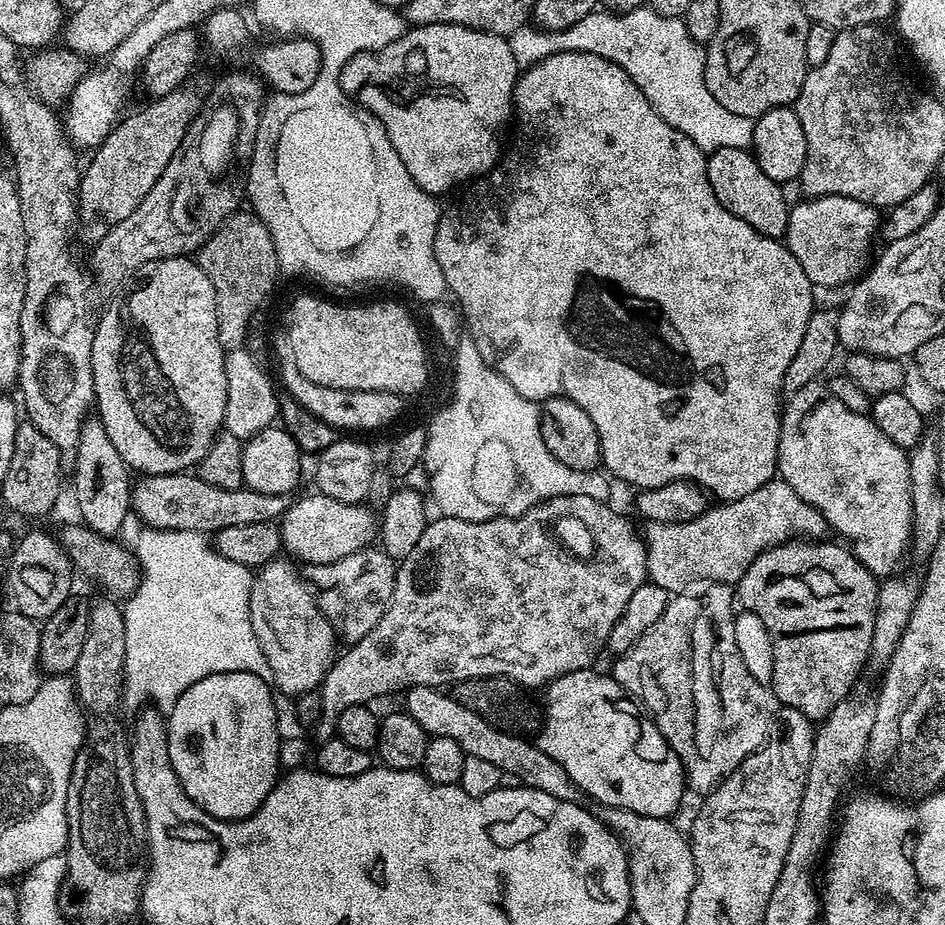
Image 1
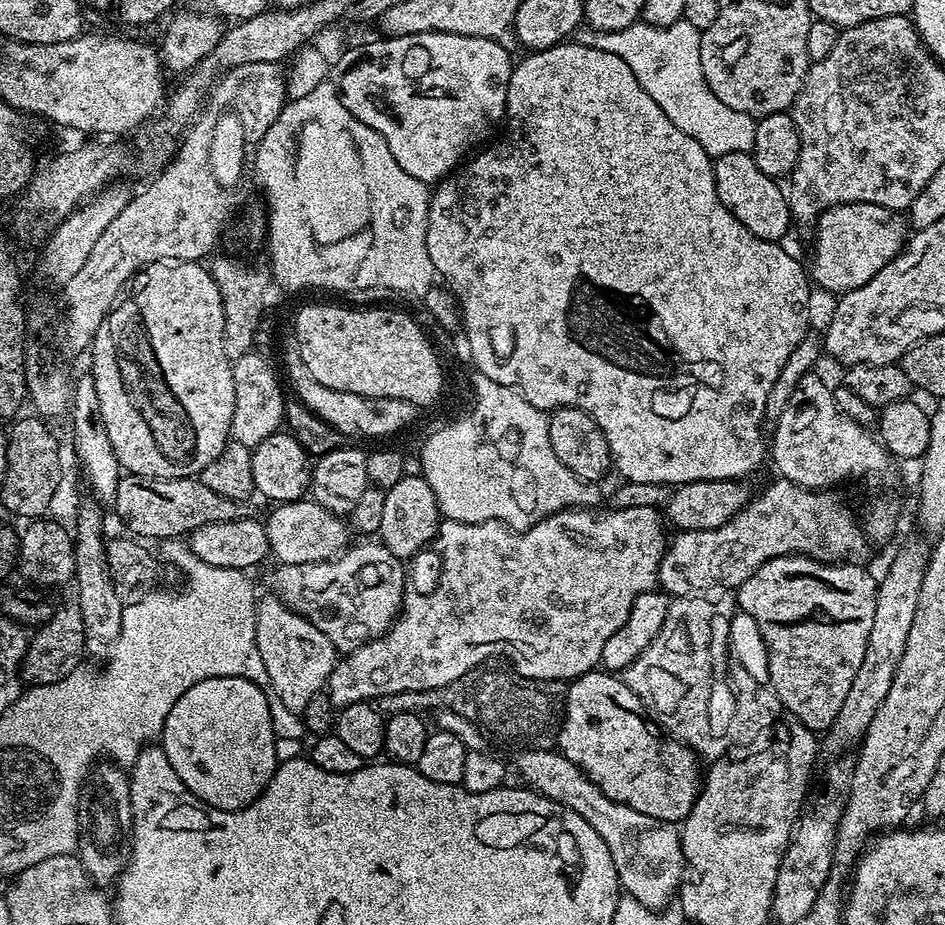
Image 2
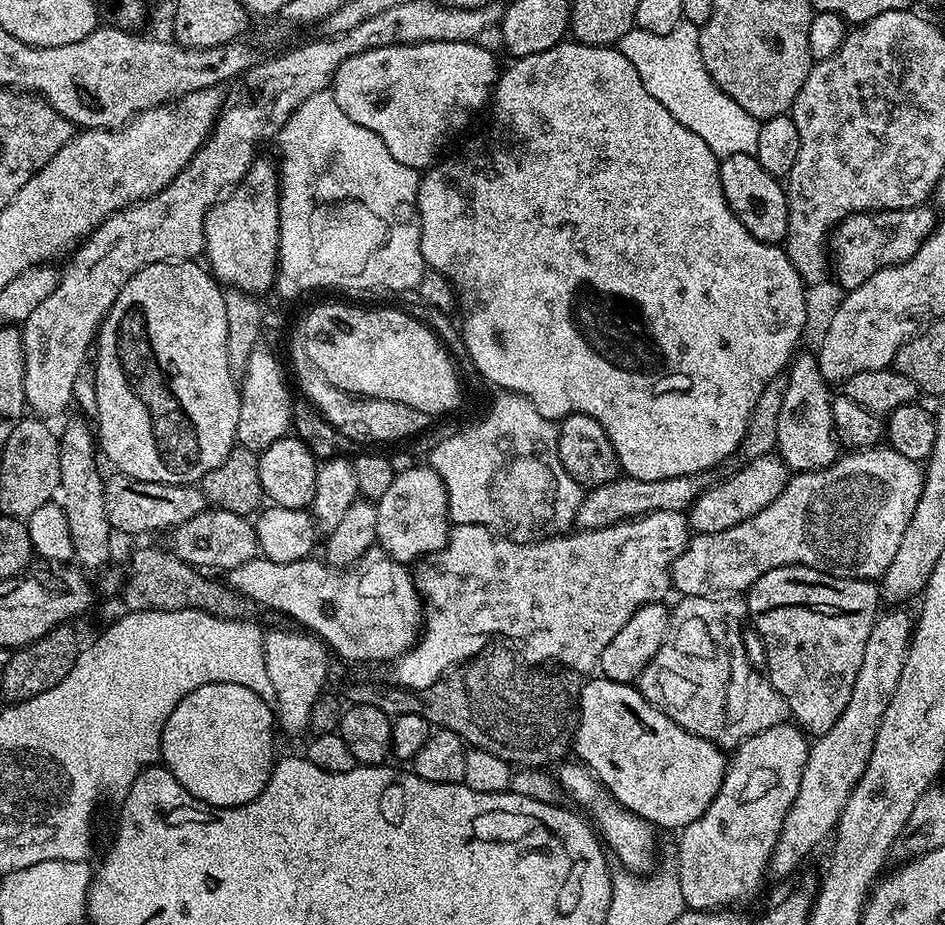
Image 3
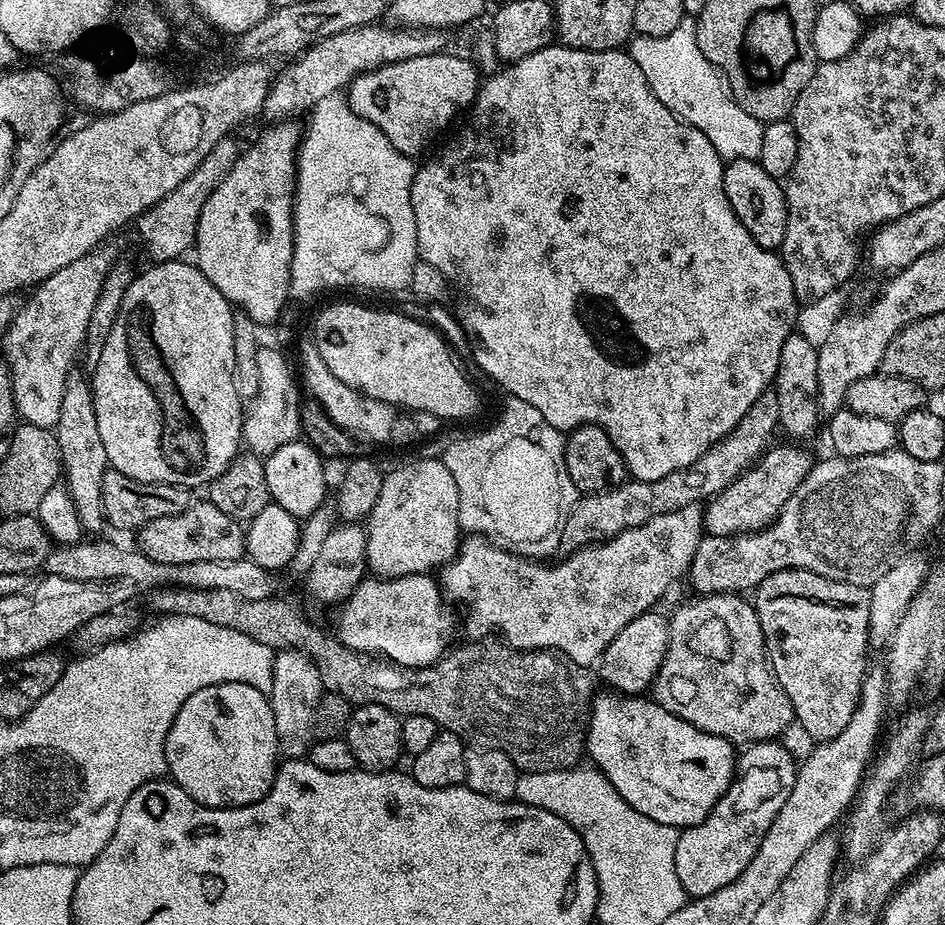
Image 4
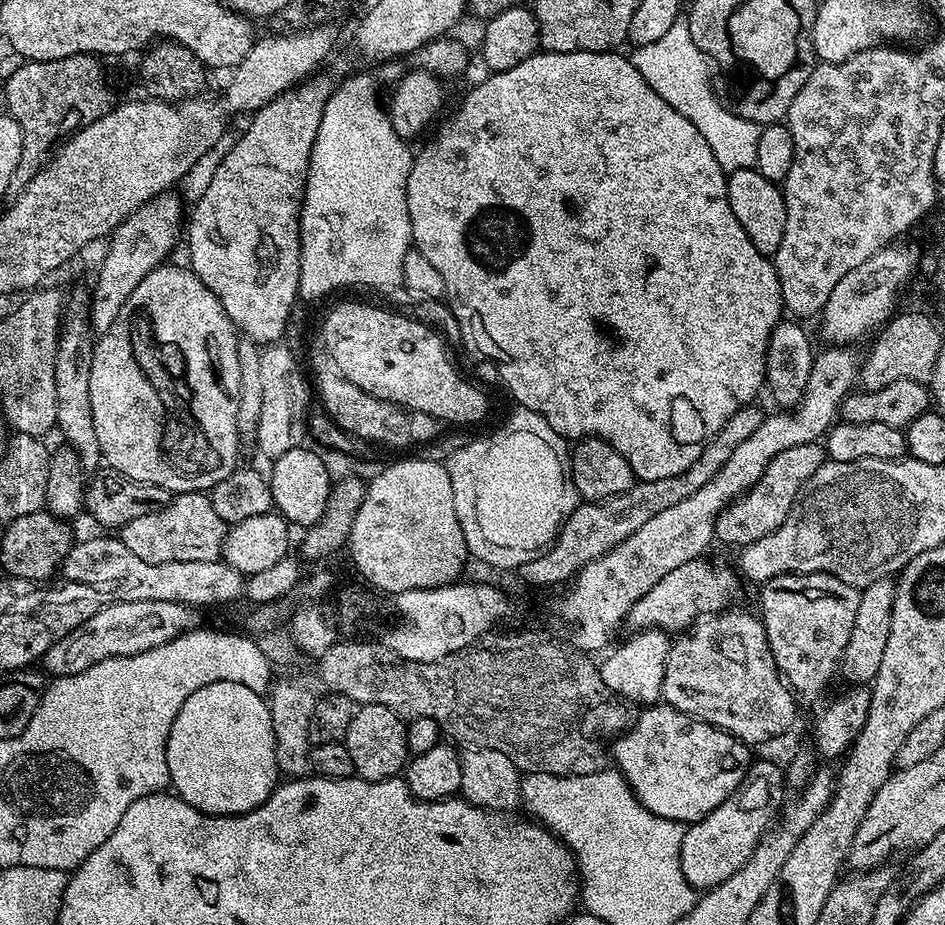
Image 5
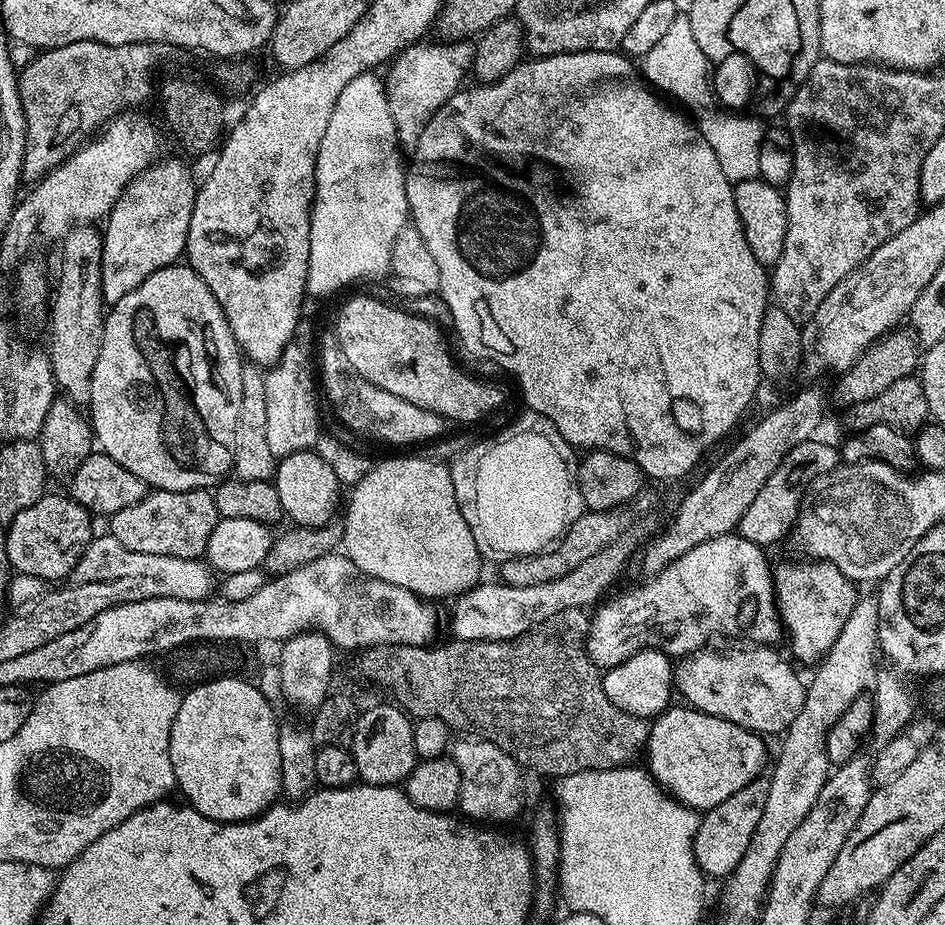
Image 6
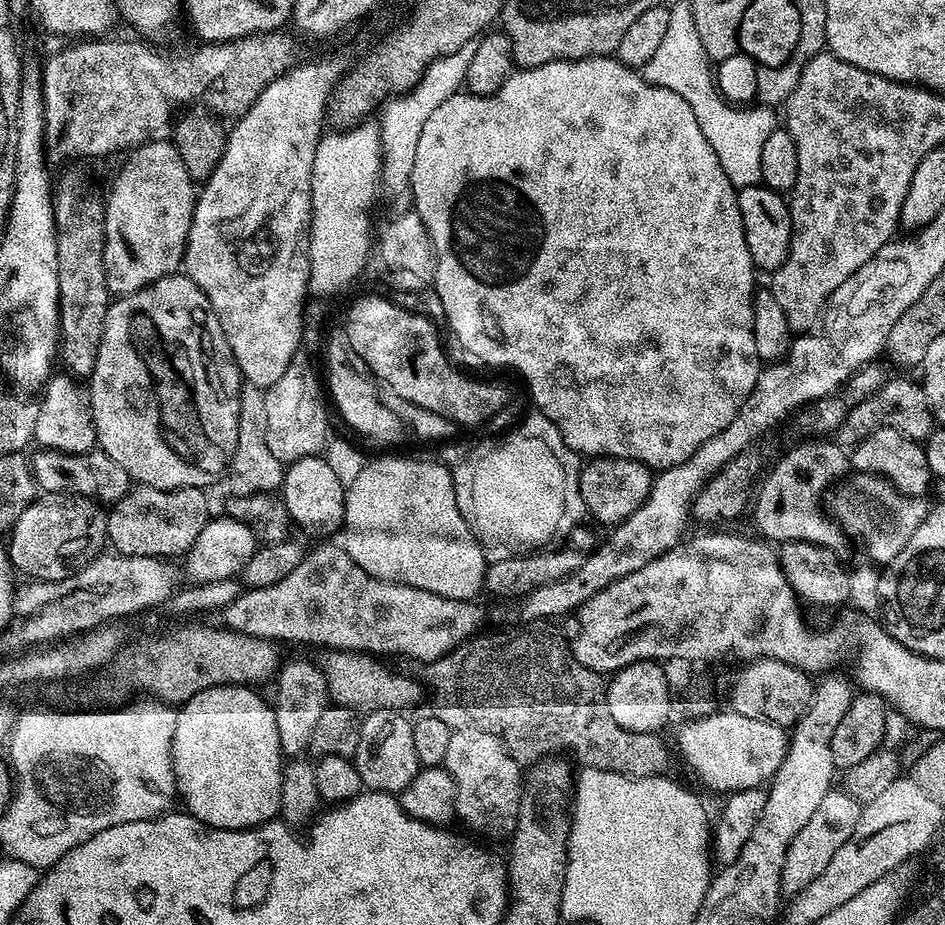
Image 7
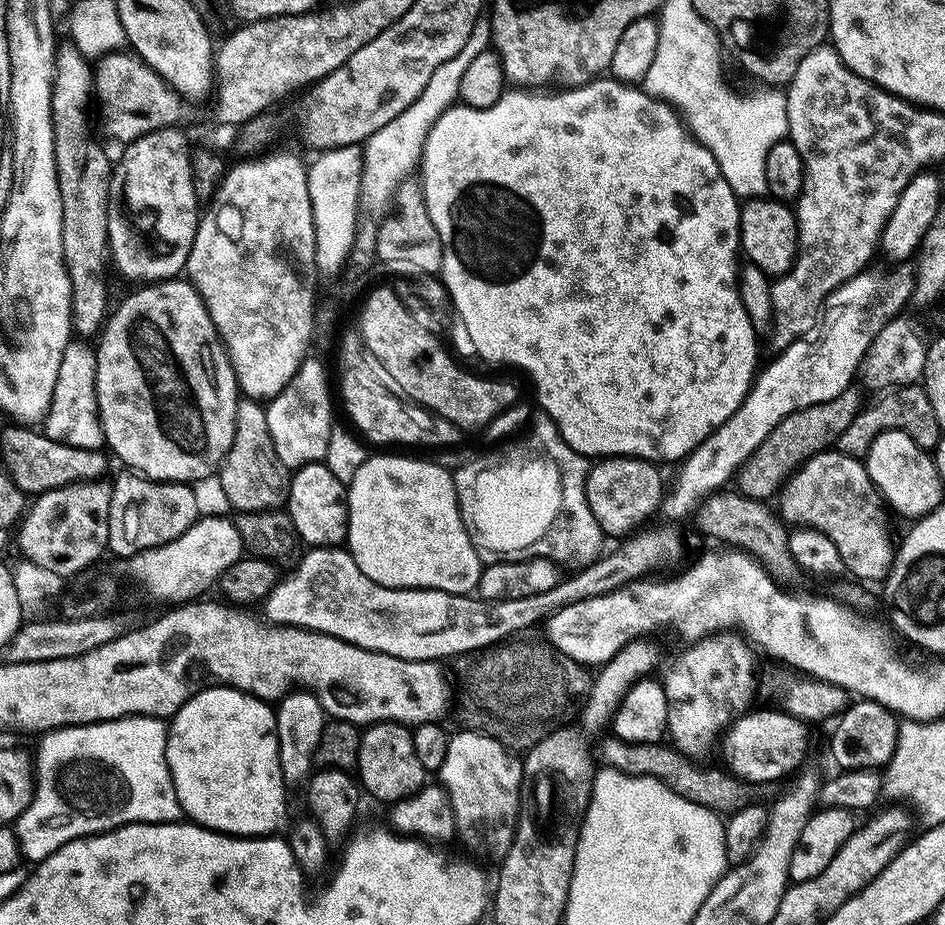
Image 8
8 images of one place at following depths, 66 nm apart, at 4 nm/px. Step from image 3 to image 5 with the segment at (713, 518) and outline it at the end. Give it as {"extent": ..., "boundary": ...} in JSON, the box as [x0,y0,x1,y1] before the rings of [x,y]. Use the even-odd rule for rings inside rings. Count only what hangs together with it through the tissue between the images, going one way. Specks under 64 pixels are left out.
{"extent":[715,442,826,546],"boundary":[[[820,442],[790,446],[790,450],[782,450],[782,454],[778,454],[772,459],[770,466],[766,466],[762,478],[758,478],[753,488],[724,509],[716,523],[715,539],[724,544],[743,546],[758,542],[758,538],[766,538],[766,534],[774,534],[774,530],[778,530],[778,526],[786,522],[801,486],[825,462],[826,448]]]}

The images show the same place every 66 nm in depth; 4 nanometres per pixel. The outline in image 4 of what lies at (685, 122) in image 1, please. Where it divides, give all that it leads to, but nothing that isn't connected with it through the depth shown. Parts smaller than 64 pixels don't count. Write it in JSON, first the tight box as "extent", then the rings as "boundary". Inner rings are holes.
{"extent":[626,18,765,160],"boundary":[[[685,18],[665,37],[633,35],[626,45],[626,51],[634,62],[638,62],[638,70],[646,74],[646,82],[650,82],[650,90],[673,112],[679,120],[693,124],[706,138],[710,138],[710,146],[718,150],[721,160],[737,160],[750,158],[759,160],[762,154],[762,134],[765,121],[754,118],[738,106],[738,102],[726,87],[726,80],[698,50],[696,41],[695,19]]]}

